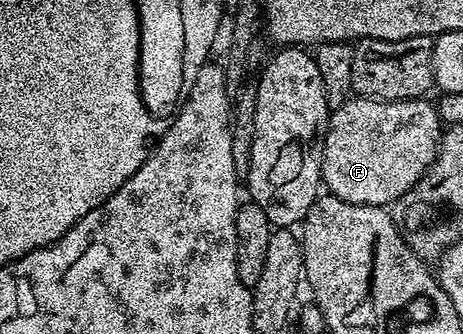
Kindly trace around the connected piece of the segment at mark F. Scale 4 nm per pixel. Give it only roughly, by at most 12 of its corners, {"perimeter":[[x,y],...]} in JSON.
{"perimeter":[[349,98],[322,133],[322,184],[391,206],[436,160],[435,103]]}

